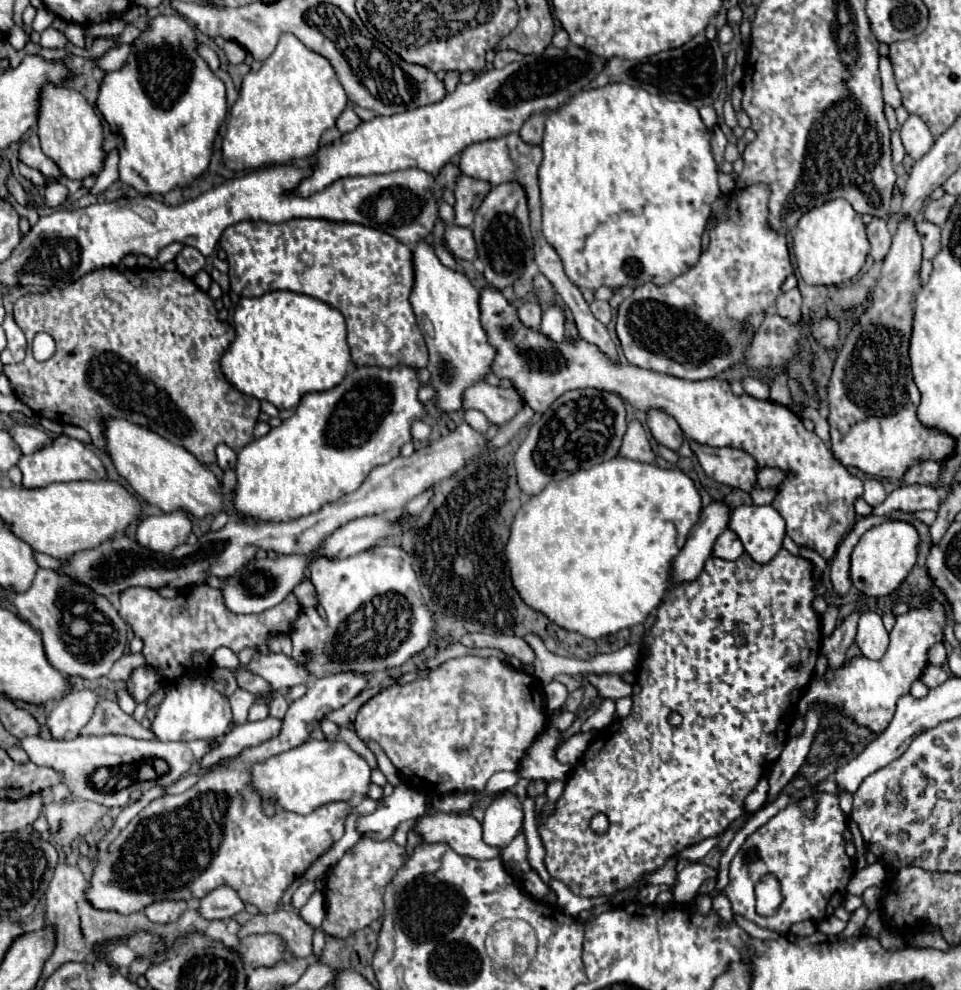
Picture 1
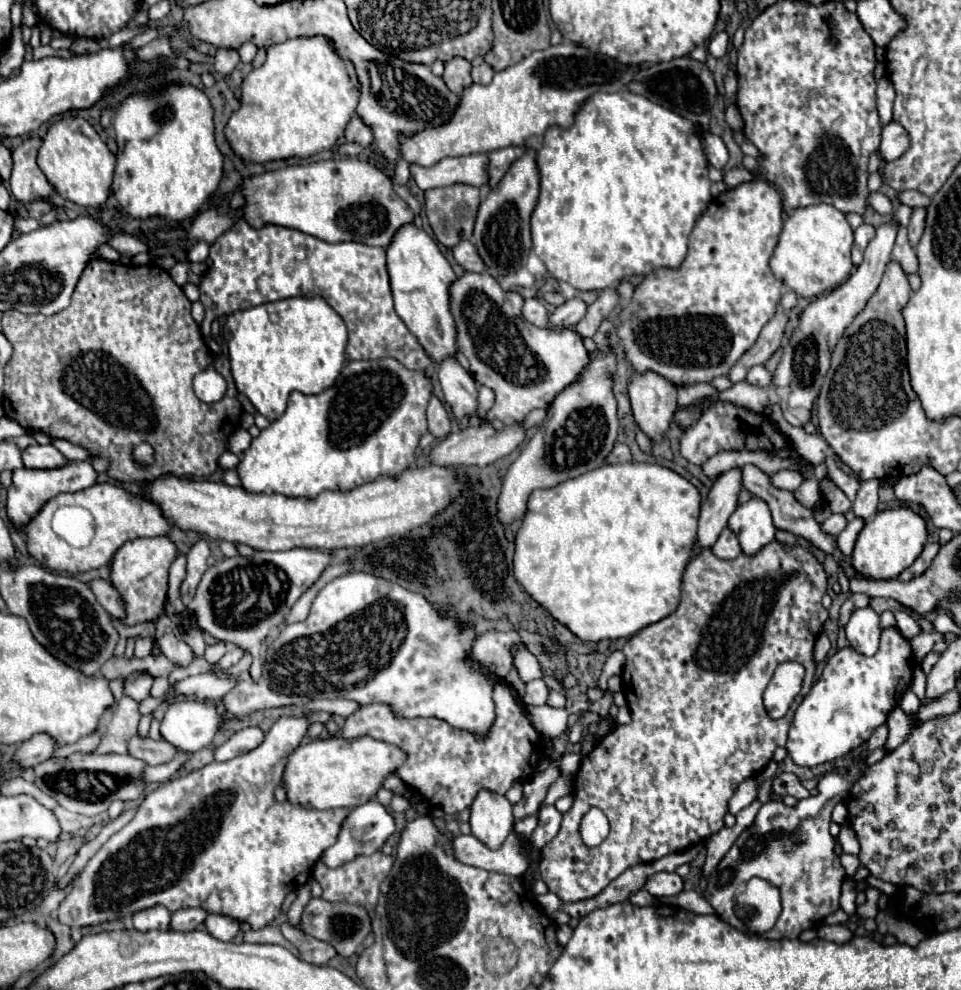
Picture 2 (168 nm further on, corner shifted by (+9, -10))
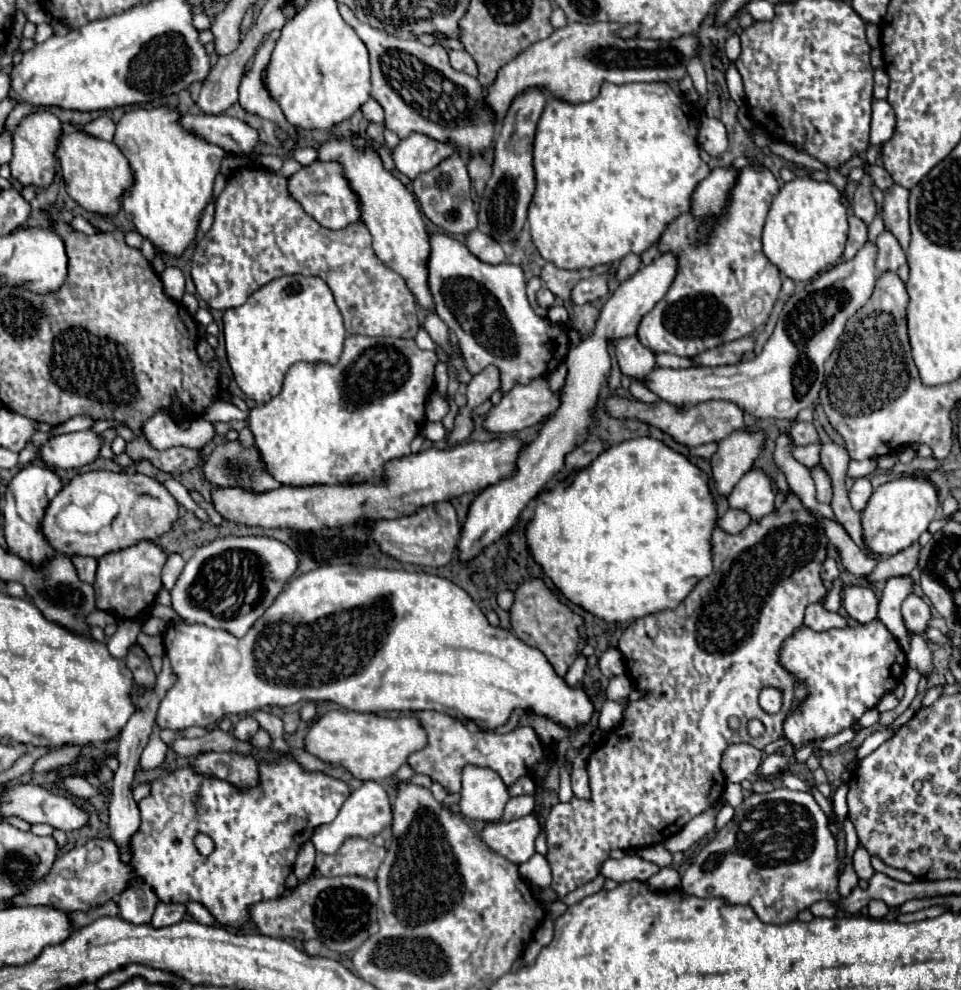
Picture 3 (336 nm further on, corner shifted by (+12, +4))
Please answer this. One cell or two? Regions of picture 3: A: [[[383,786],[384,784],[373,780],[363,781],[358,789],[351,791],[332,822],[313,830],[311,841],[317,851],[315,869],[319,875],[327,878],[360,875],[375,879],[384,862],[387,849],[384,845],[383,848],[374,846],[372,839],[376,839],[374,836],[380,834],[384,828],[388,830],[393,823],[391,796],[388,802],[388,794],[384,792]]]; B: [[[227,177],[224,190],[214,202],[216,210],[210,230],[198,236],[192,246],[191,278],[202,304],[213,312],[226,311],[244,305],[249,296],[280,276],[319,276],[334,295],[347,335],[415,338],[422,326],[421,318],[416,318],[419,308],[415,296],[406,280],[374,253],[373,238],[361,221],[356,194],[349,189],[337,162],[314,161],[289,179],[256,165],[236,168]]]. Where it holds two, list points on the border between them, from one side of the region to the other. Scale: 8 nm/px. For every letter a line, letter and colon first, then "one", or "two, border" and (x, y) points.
A: two, border (371, 839), (353, 835), (335, 852), (317, 853)
B: two, border (289, 179), (289, 193), (309, 215), (325, 227), (340, 229), (354, 221), (360, 221)

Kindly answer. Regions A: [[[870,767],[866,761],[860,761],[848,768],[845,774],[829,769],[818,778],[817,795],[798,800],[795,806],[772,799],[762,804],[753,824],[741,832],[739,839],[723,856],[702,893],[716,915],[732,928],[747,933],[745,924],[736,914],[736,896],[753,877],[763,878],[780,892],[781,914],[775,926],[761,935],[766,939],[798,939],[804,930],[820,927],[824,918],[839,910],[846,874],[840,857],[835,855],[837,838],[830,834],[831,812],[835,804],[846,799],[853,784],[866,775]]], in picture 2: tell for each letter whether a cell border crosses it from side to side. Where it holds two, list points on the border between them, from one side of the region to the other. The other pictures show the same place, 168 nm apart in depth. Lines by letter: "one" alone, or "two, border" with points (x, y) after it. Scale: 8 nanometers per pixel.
A: one

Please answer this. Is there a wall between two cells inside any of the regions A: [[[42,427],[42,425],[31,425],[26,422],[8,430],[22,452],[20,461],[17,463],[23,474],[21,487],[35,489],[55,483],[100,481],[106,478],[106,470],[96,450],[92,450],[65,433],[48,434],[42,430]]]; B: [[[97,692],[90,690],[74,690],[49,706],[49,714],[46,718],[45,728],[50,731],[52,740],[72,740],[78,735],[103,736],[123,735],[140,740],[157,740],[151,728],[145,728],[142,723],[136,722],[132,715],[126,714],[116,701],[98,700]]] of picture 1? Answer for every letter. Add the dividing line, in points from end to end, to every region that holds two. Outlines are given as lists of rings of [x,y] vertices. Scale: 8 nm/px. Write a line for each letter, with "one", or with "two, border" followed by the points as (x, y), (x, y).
A: two, border (56, 434), (47, 445), (32, 453), (22, 455)
B: two, border (98, 700), (95, 703), (89, 720), (79, 730), (80, 734)

